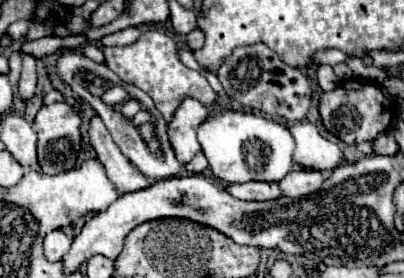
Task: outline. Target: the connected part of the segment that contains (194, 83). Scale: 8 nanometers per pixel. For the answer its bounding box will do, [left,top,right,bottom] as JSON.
[101,30,217,124]

